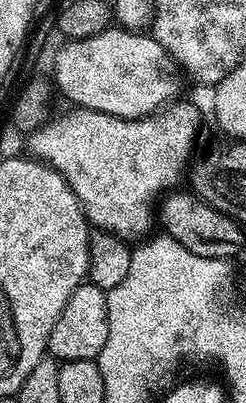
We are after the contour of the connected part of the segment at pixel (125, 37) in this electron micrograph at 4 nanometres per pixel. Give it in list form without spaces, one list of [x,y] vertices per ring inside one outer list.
[[[113,26],[102,34],[94,34],[94,38],[64,40],[61,45],[52,60],[51,75],[54,77],[59,95],[61,97],[64,95],[69,100],[69,105],[98,110],[127,120],[136,120],[140,116],[152,115],[173,99],[171,96],[176,92],[178,69],[167,50],[150,34]]]

